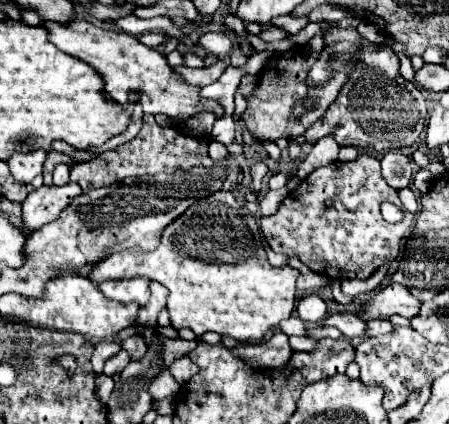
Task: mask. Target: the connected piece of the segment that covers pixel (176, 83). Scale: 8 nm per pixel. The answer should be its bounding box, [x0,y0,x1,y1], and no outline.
[45,18,225,120]

